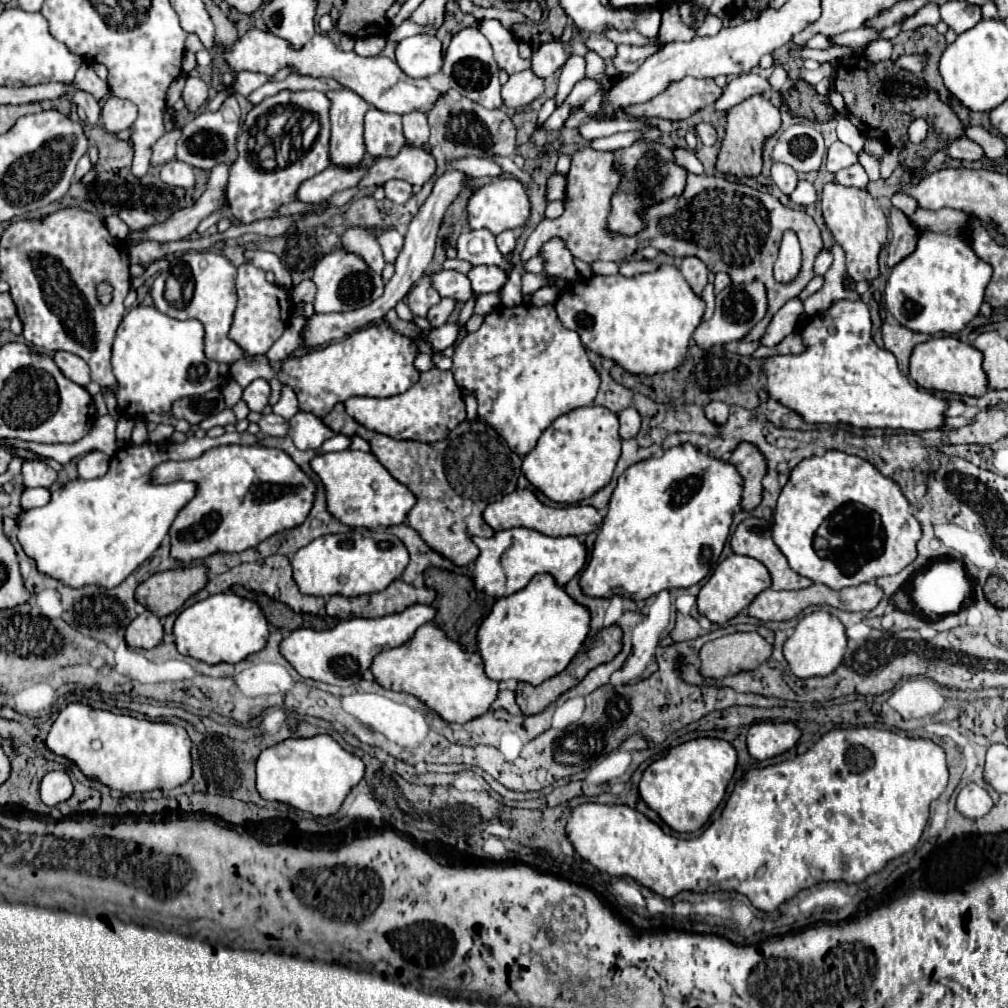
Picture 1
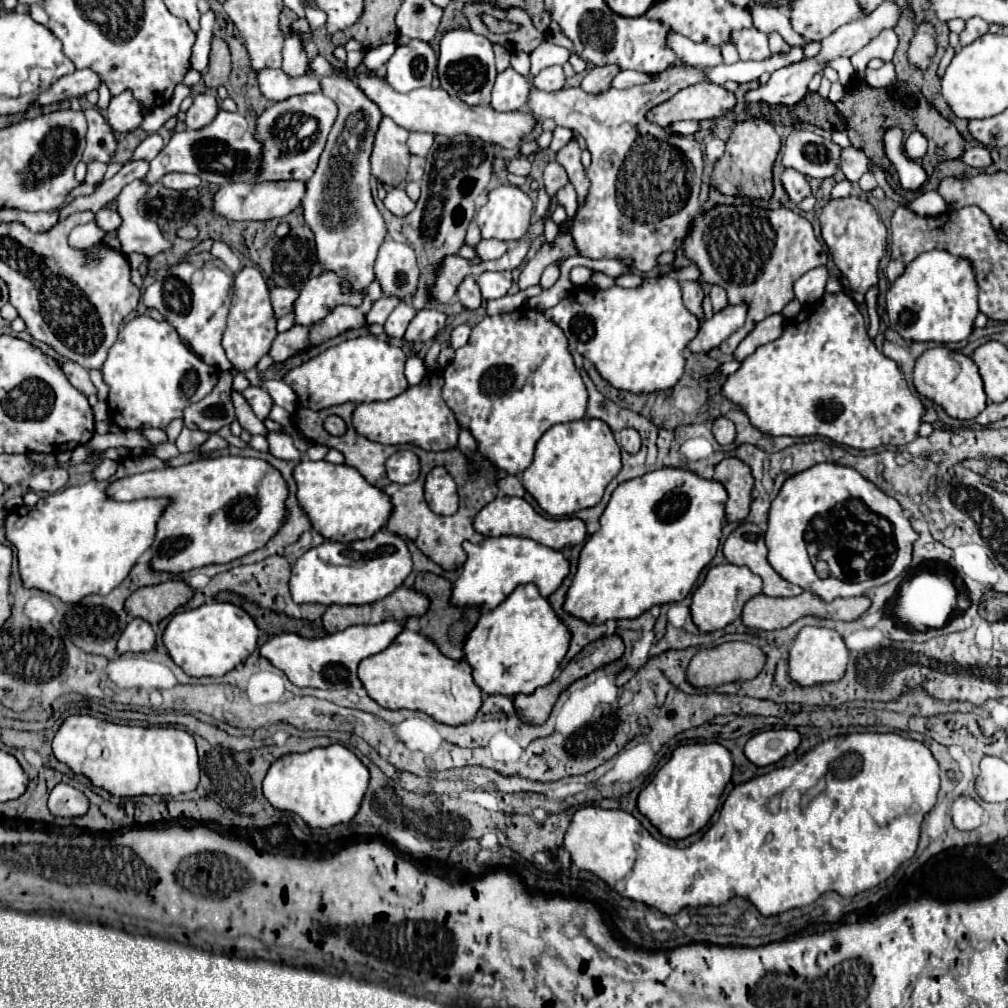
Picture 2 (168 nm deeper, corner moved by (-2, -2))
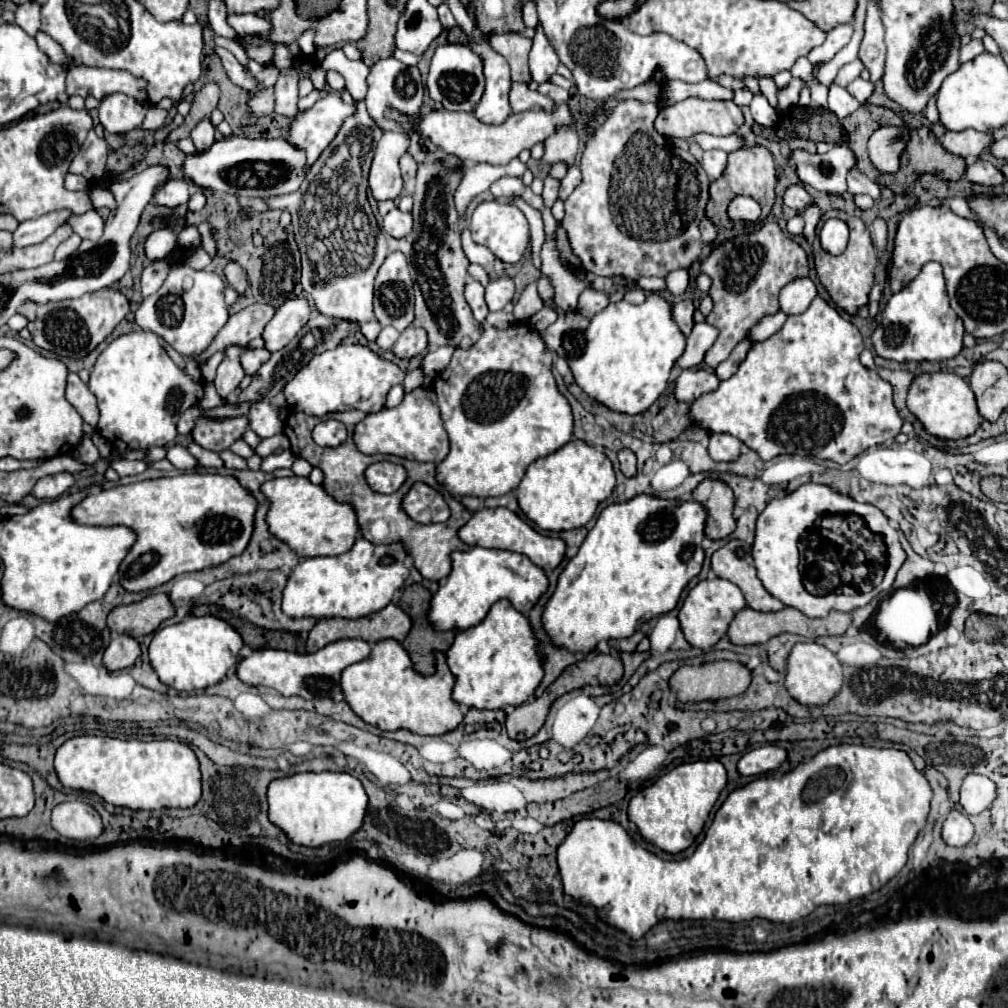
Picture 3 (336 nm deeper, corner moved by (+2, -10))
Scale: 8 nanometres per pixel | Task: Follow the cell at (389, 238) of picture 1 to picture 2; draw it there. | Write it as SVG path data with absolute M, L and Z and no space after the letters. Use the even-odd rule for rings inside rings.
M387 238L375 262L375 278L385 296L395 296L399 300L415 296L419 268L413 248L409 244Z

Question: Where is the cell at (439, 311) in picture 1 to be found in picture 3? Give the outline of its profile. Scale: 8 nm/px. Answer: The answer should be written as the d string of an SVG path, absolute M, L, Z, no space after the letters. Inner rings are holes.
M417 326L405 328L393 346L397 358L413 358L423 350L427 350L427 332Z

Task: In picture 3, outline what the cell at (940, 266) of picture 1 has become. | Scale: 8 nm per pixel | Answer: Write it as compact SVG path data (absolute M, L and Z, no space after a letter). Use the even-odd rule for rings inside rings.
M927 262L921 272L897 294L893 294L883 310L883 322L871 336L875 354L897 362L939 362L957 356L963 348L965 326L949 304L945 276L939 262Z

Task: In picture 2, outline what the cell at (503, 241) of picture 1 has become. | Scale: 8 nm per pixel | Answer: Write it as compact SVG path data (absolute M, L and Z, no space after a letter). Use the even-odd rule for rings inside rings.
M481 240L477 244L477 254L481 260L495 260L507 252L507 242L501 240Z

